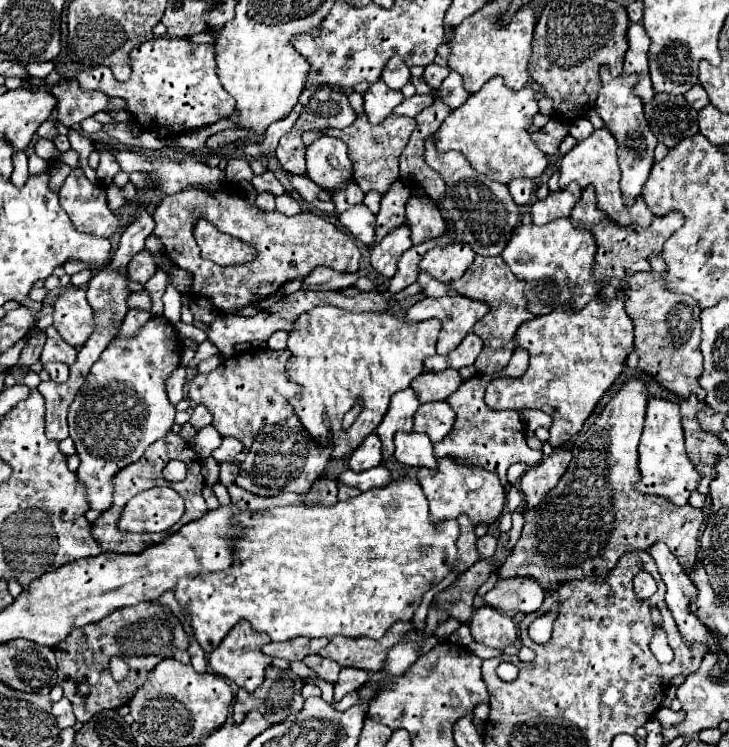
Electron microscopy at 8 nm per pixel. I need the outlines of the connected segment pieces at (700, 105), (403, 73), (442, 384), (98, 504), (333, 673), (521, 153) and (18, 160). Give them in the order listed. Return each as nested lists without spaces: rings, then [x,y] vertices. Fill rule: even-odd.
[[[694,85],[694,87],[684,95],[684,99],[686,99],[688,105],[694,107],[696,111],[704,109],[704,107],[710,103],[710,101],[708,101],[708,95],[706,95],[706,91],[704,91],[702,85]]]
[[[392,57],[382,71],[382,79],[390,89],[400,91],[410,81],[410,69],[404,65],[404,61],[400,61],[400,57]]]
[[[446,369],[442,373],[422,373],[412,381],[412,389],[418,395],[420,403],[432,403],[432,401],[444,401],[448,395],[452,395],[462,383],[462,377],[454,369]]]
[[[152,317],[134,337],[116,337],[92,365],[84,387],[76,393],[68,411],[70,437],[82,459],[78,477],[88,489],[92,509],[112,507],[112,479],[130,463],[136,463],[146,447],[164,437],[174,425],[174,405],[166,395],[166,379],[180,365],[182,343],[168,319]]]
[[[308,655],[304,659],[304,663],[314,669],[318,673],[318,677],[322,677],[324,681],[328,683],[336,683],[338,679],[338,673],[340,673],[340,665],[332,659],[324,659],[324,657],[318,657],[318,655]]]
[[[500,77],[490,79],[478,93],[470,95],[464,105],[454,109],[436,131],[436,151],[460,151],[478,173],[488,175],[492,181],[508,185],[516,177],[536,179],[548,167],[548,157],[530,139],[528,127],[538,113],[536,95],[530,87],[516,93],[504,85]]]
[[[18,151],[14,155],[14,171],[12,171],[12,177],[10,181],[16,185],[16,187],[22,187],[26,181],[28,181],[28,157],[24,155],[24,151]]]

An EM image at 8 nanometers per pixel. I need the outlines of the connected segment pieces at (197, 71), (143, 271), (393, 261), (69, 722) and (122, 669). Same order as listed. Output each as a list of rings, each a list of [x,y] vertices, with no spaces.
[[[156,37],[148,43],[142,43],[130,53],[132,75],[128,81],[116,81],[114,73],[108,67],[90,67],[76,75],[76,81],[82,91],[102,91],[108,97],[122,97],[126,101],[124,111],[132,115],[142,131],[156,133],[158,137],[172,137],[190,133],[194,129],[212,125],[220,119],[228,119],[234,113],[232,95],[224,91],[220,79],[216,77],[214,63],[214,45],[192,45],[188,39],[172,39],[172,37]]]
[[[146,249],[136,253],[136,257],[132,257],[132,261],[128,263],[128,277],[136,283],[144,285],[154,273],[156,273],[156,261],[152,253]]]
[[[400,225],[398,229],[392,229],[376,247],[370,249],[370,263],[382,277],[392,279],[402,253],[410,247],[410,229],[408,225]]]
[[[64,697],[58,703],[54,703],[54,715],[56,715],[56,725],[60,729],[72,727],[76,723],[76,717],[72,713],[72,705]]]
[[[114,657],[114,659],[110,661],[110,671],[112,671],[112,677],[114,677],[116,681],[122,681],[122,679],[128,675],[128,665],[126,665],[124,661],[120,661],[118,657]]]

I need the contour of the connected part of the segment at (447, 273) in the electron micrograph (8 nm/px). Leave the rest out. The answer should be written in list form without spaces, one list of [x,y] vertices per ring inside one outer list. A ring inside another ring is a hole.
[[[450,243],[446,247],[430,249],[420,261],[420,271],[430,273],[434,279],[448,283],[456,277],[462,277],[464,271],[472,265],[476,253],[464,243]]]

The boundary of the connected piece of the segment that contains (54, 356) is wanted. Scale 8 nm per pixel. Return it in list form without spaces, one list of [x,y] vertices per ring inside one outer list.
[[[54,327],[46,329],[46,343],[40,355],[42,363],[50,363],[50,361],[62,361],[66,365],[72,365],[76,361],[76,349],[70,347]]]

